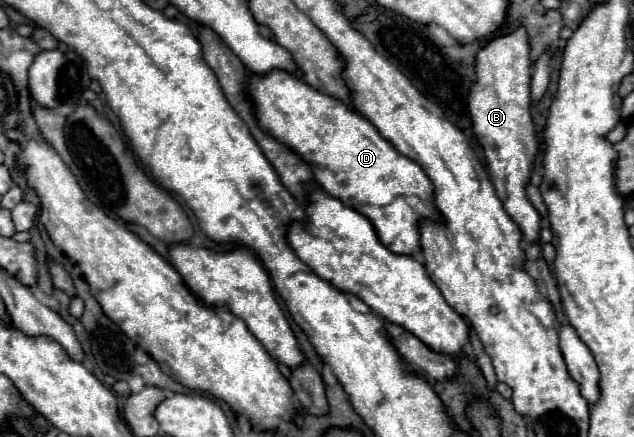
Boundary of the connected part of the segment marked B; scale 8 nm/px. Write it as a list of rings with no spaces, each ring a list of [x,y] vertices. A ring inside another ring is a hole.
[[[523,27],[513,35],[501,35],[491,39],[479,53],[475,61],[477,83],[473,83],[469,93],[469,111],[473,119],[473,131],[485,149],[489,163],[489,175],[493,179],[497,197],[501,199],[505,211],[521,227],[527,241],[539,239],[539,215],[529,203],[525,185],[529,183],[531,165],[537,155],[537,139],[531,121],[531,61],[529,61],[529,41]]]

